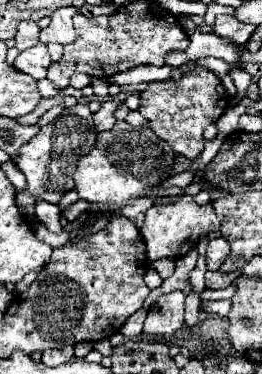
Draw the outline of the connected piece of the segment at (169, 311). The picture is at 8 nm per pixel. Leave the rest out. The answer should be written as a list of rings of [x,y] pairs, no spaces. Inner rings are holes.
[[[179,291],[162,295],[150,307],[144,331],[154,335],[172,335],[184,323],[186,296]]]

